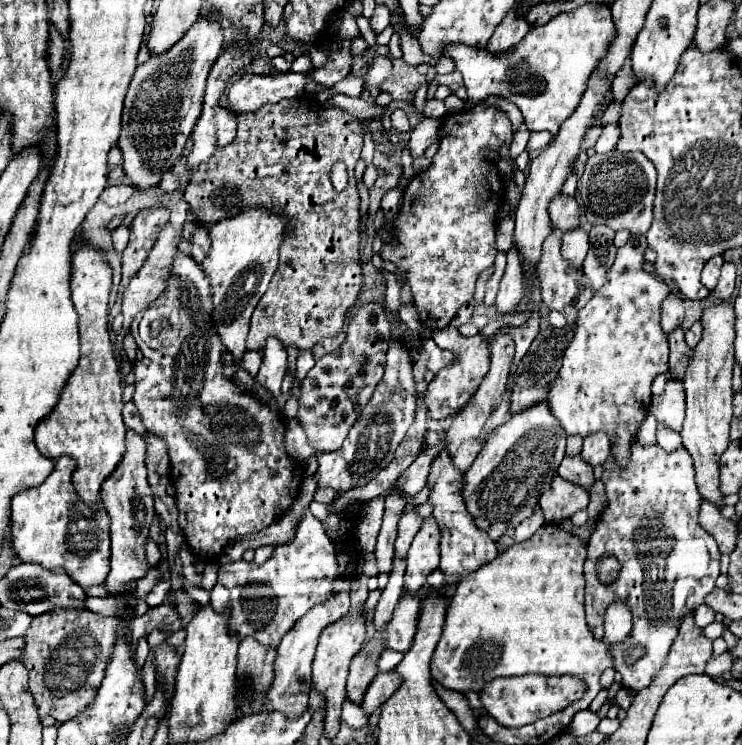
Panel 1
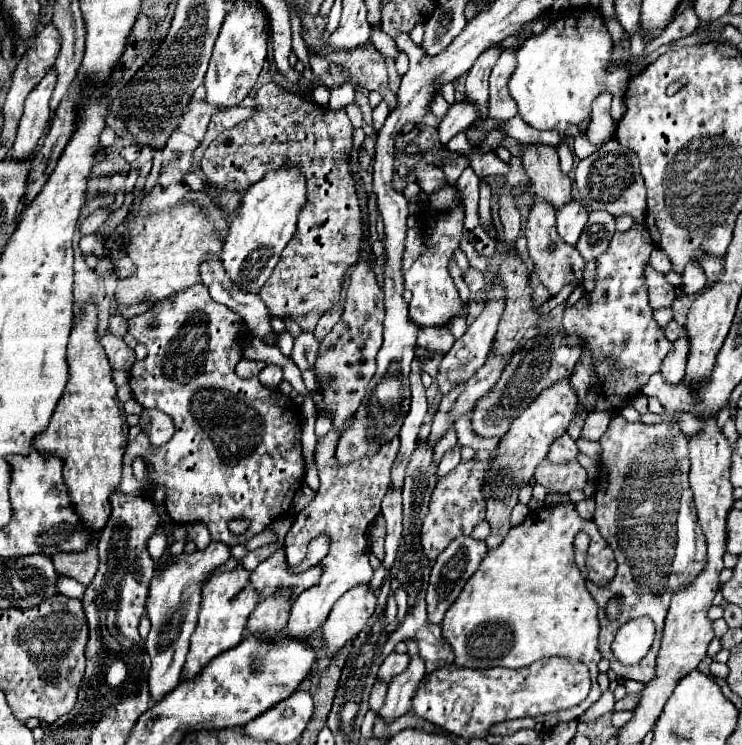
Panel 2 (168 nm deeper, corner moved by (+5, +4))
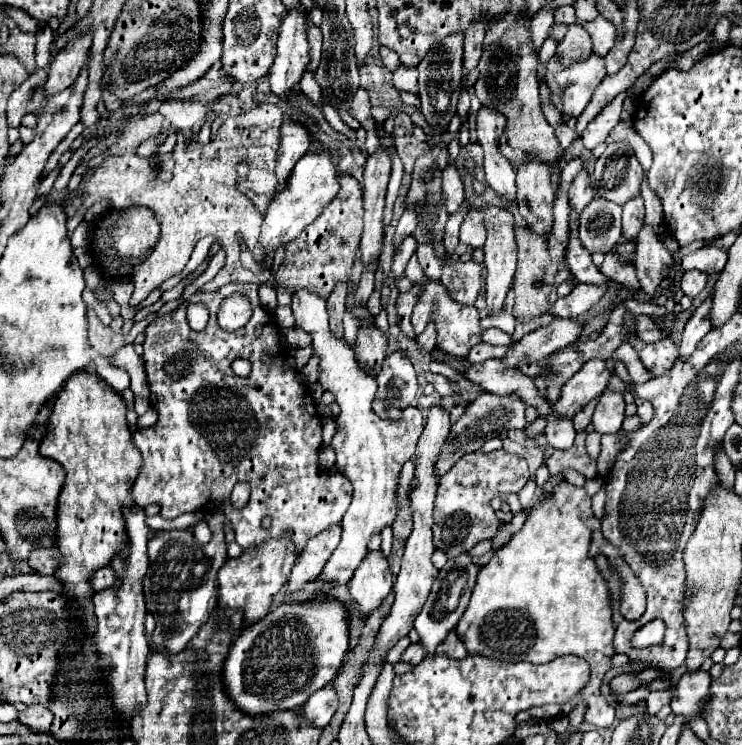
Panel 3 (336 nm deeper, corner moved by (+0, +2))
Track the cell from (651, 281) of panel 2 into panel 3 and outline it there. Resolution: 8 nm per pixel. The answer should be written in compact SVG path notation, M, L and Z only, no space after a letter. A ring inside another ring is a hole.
M642 227L636 237L636 261L634 261L640 289L646 295L654 295L666 275L674 273L672 253L664 247L652 227Z

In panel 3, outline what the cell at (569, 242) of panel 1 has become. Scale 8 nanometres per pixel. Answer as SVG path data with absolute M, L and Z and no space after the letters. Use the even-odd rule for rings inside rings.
M584 169L572 181L572 187L570 187L568 195L570 195L570 209L574 209L578 213L578 217L580 217L582 211L588 207L588 203L594 199L590 177L588 177L588 173Z

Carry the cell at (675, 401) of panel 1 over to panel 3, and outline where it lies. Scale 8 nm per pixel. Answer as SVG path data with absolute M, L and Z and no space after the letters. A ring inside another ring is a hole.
M710 297L692 313L692 317L688 319L686 327L684 327L684 333L682 333L682 343L680 343L680 359L688 359L698 343L702 341L702 337L712 329L712 323L710 323Z

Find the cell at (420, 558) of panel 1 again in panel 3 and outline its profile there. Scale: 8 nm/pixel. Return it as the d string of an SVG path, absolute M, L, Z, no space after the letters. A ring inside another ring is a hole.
M504 449L482 453L474 451L458 459L454 467L440 479L434 505L434 545L448 557L458 557L470 551L478 541L490 539L498 531L498 517L490 507L492 497L500 493L518 493L530 479L528 465L522 457L510 455ZM458 533L462 535L458 539Z

